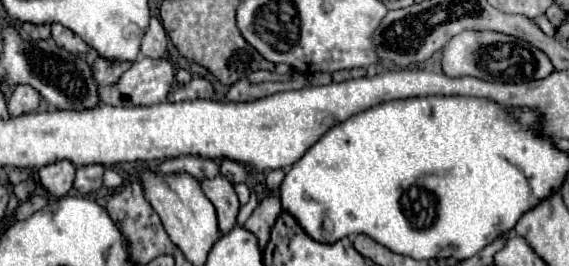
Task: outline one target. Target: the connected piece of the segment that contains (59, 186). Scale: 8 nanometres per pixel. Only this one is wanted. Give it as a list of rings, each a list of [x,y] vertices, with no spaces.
[[[60,160],[38,170],[40,184],[54,196],[66,196],[74,182],[76,166],[70,160]]]

